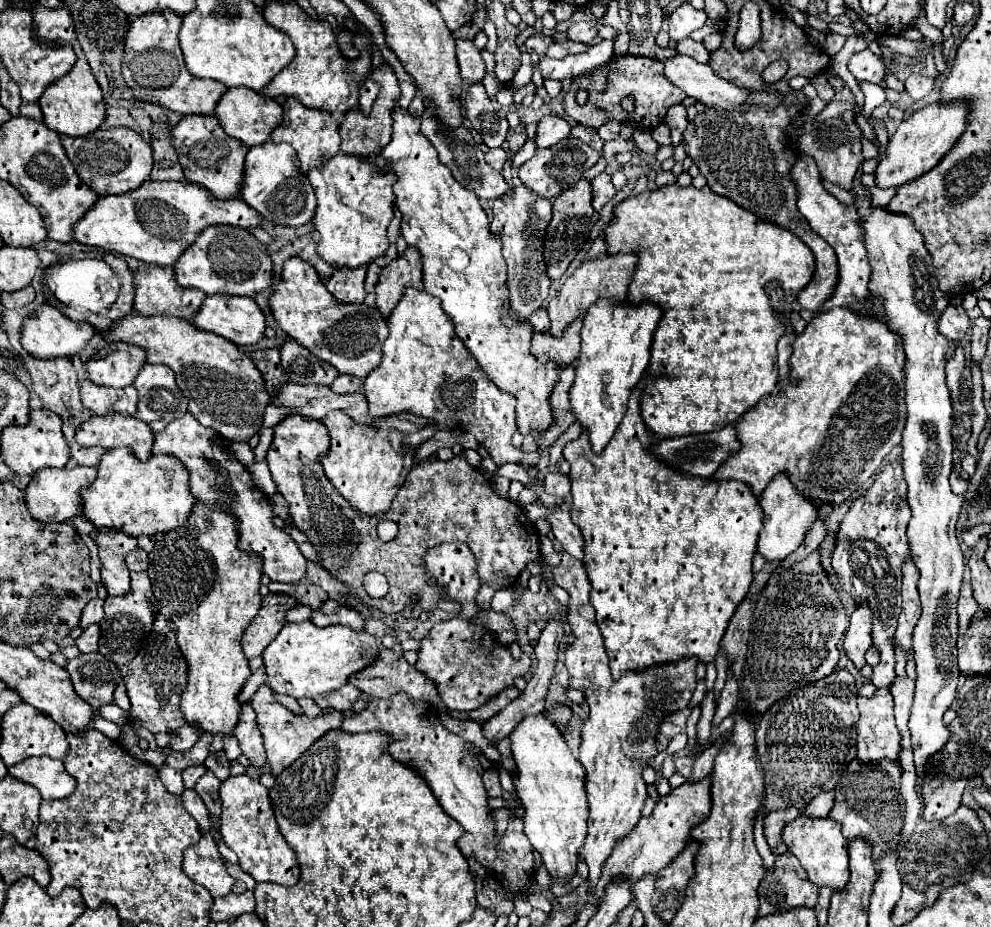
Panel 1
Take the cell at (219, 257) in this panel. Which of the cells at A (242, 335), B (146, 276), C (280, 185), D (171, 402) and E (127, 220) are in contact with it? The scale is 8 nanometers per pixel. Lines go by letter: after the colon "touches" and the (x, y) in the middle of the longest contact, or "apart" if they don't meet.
A: touches (230, 294)
B: touches (186, 287)
C: apart
D: apart
E: touches (205, 228)

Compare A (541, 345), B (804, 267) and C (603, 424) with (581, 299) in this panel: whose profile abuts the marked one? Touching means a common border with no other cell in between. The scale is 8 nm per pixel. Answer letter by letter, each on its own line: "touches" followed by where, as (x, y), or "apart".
A: touches (565, 330)
B: touches (634, 267)
C: touches (602, 300)

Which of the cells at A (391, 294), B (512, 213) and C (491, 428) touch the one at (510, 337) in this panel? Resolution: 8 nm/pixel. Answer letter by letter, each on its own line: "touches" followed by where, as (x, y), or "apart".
A: touches (421, 264)
B: touches (505, 275)
C: touches (474, 356)

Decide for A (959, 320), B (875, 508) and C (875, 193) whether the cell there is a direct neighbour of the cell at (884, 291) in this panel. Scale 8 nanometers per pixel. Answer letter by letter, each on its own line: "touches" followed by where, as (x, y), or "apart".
A: touches (938, 321)
B: touches (908, 506)
C: touches (870, 201)

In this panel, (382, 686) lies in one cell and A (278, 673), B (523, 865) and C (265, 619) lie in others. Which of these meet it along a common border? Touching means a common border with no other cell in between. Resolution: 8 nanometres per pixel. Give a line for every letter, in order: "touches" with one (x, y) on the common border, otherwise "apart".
A: touches (363, 667)
B: touches (399, 691)
C: apart

